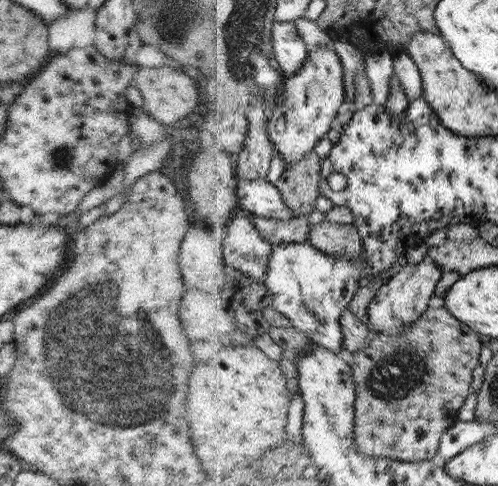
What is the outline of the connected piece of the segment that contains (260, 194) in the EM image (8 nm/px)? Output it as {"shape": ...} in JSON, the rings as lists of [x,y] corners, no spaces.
{"shape":[[[268,177],[260,180],[242,180],[239,185],[239,202],[246,211],[276,220],[292,220],[294,210],[283,199],[281,190]]]}

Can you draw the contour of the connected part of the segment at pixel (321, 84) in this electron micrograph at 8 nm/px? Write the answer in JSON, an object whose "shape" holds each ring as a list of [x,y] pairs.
{"shape":[[[321,46],[312,51],[308,62],[300,72],[286,78],[284,101],[269,119],[268,131],[276,151],[285,158],[290,166],[304,160],[320,140],[337,124],[340,108],[346,102],[346,84],[344,84],[344,66],[338,51],[331,46]]]}

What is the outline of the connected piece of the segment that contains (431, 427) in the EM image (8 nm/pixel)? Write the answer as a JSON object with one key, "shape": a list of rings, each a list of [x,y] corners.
{"shape":[[[446,306],[430,307],[423,319],[415,322],[401,337],[381,334],[354,355],[352,363],[359,391],[356,403],[356,440],[358,450],[380,460],[397,458],[422,462],[440,454],[442,439],[459,421],[460,406],[470,394],[472,372],[480,358],[480,336],[465,325]]]}

